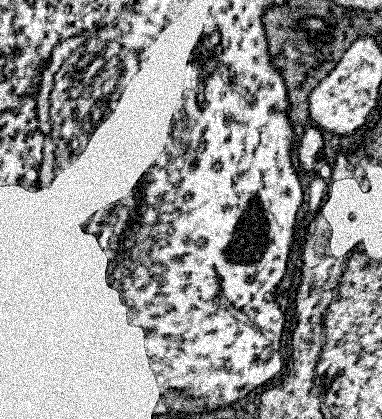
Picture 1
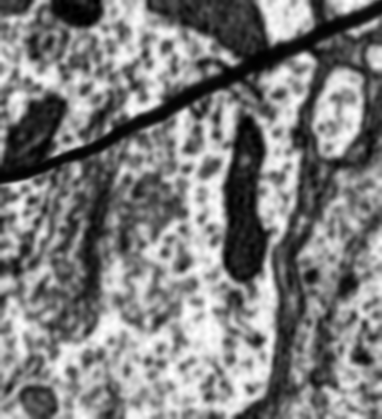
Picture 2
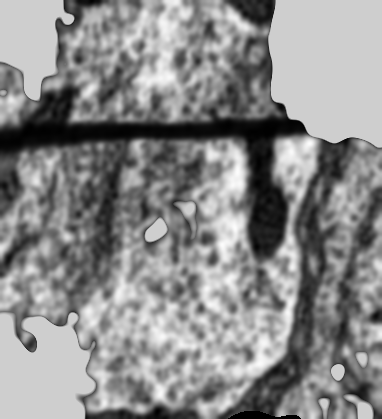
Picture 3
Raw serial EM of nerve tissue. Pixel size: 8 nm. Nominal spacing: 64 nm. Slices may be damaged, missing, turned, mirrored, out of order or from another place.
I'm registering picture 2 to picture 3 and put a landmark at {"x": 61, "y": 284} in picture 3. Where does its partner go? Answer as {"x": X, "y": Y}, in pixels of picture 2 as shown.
{"x": 42, "y": 319}

